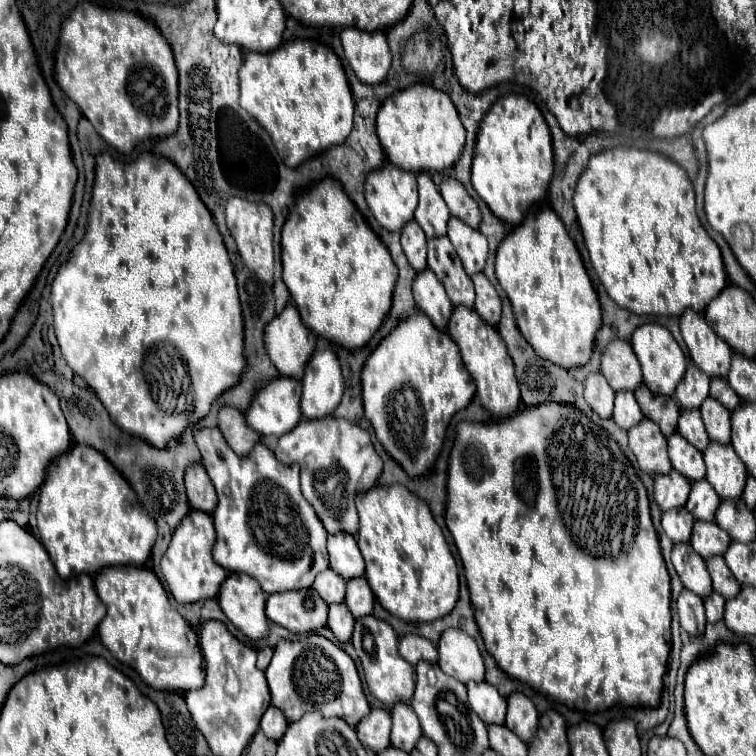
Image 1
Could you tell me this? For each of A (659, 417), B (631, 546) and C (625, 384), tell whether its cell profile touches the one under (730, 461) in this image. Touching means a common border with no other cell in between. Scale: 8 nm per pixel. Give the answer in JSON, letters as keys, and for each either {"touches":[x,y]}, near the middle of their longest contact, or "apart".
{"A":"apart","B":"apart","C":"apart"}

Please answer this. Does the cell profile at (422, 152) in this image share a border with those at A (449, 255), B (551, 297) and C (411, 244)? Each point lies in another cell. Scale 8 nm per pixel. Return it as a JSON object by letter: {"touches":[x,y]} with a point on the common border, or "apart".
{"A":"apart","B":"apart","C":"apart"}

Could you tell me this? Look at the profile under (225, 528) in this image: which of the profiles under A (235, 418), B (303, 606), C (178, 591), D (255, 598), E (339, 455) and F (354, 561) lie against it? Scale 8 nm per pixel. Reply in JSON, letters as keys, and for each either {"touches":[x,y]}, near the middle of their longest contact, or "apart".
{"A":{"touches":[231,447]},"B":{"touches":[289,590]},"C":{"touches":[214,544]},"D":{"touches":[253,578]},"E":{"touches":[301,490]},"F":{"touches":[327,550]}}

